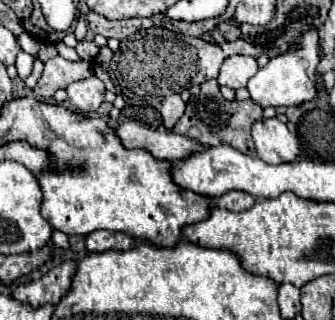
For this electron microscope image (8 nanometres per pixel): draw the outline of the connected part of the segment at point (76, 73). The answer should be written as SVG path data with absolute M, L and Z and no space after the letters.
M60 55L52 57L44 65L44 73L34 87L34 95L40 99L52 99L58 89L66 89L74 81L82 81L94 75L94 65L88 61L68 61Z

